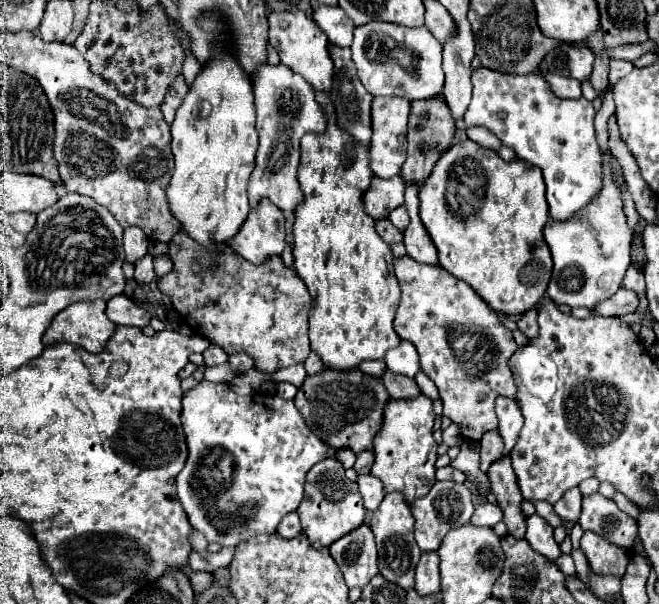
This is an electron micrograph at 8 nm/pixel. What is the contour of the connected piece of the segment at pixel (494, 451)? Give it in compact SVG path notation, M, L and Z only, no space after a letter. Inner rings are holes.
M493 430L493 432L487 432L485 436L483 436L483 440L481 440L481 450L479 450L479 456L481 456L481 460L479 460L479 470L481 472L487 472L487 468L495 462L495 460L499 460L501 456L503 456L503 440L501 440L501 436L497 434L497 430Z

